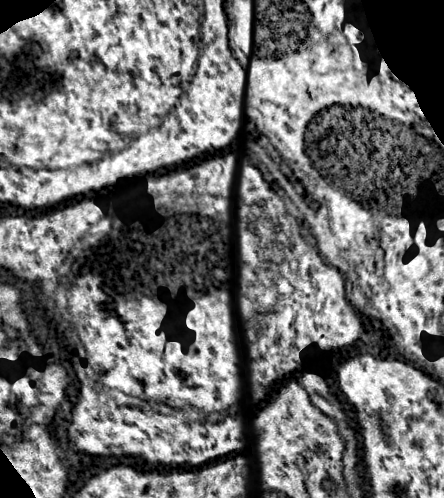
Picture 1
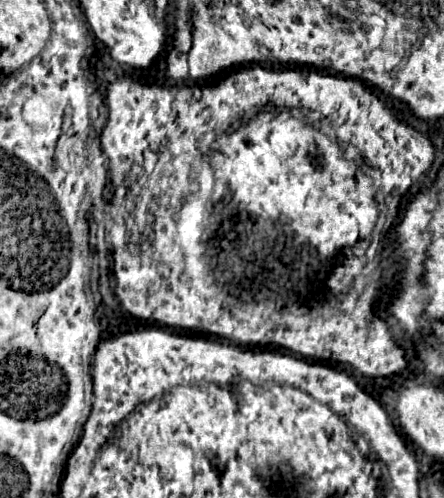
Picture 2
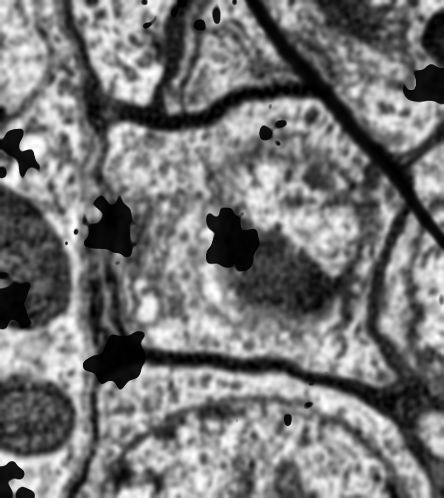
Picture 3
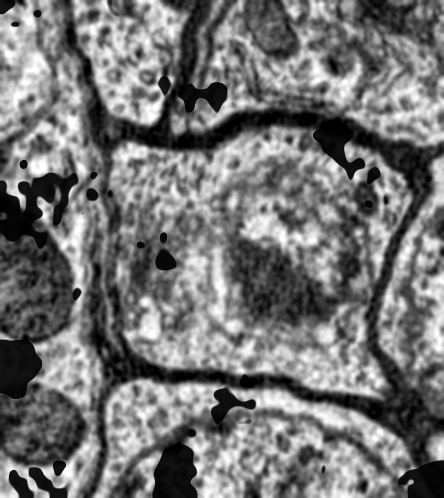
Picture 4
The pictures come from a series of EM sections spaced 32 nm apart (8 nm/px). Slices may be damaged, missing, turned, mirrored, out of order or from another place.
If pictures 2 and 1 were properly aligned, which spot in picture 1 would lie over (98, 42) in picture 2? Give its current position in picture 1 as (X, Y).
(391, 358)

